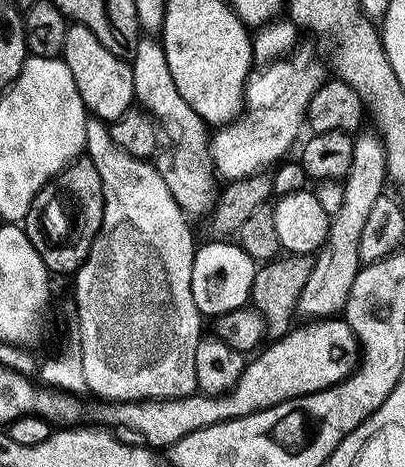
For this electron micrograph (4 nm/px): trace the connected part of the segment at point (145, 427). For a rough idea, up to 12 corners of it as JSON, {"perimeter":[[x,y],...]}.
{"perimeter":[[346,319],[288,328],[227,393],[95,403],[92,422],[166,451],[189,431],[355,372]]}

